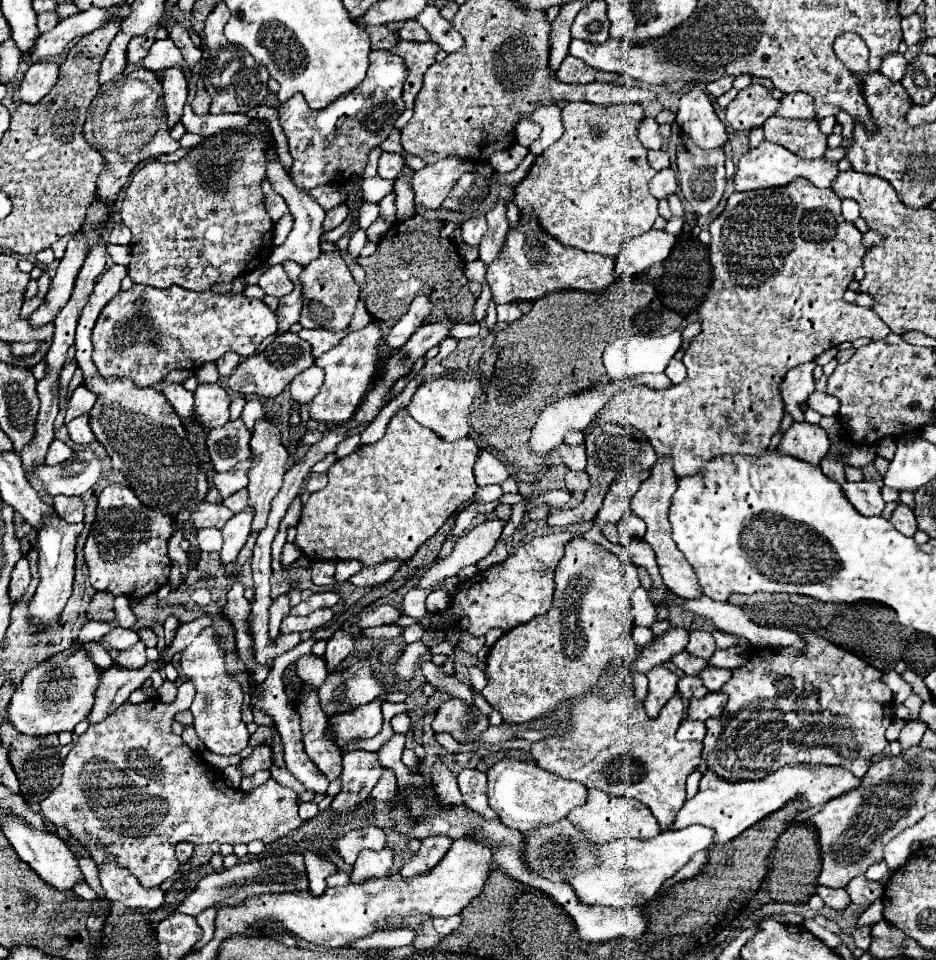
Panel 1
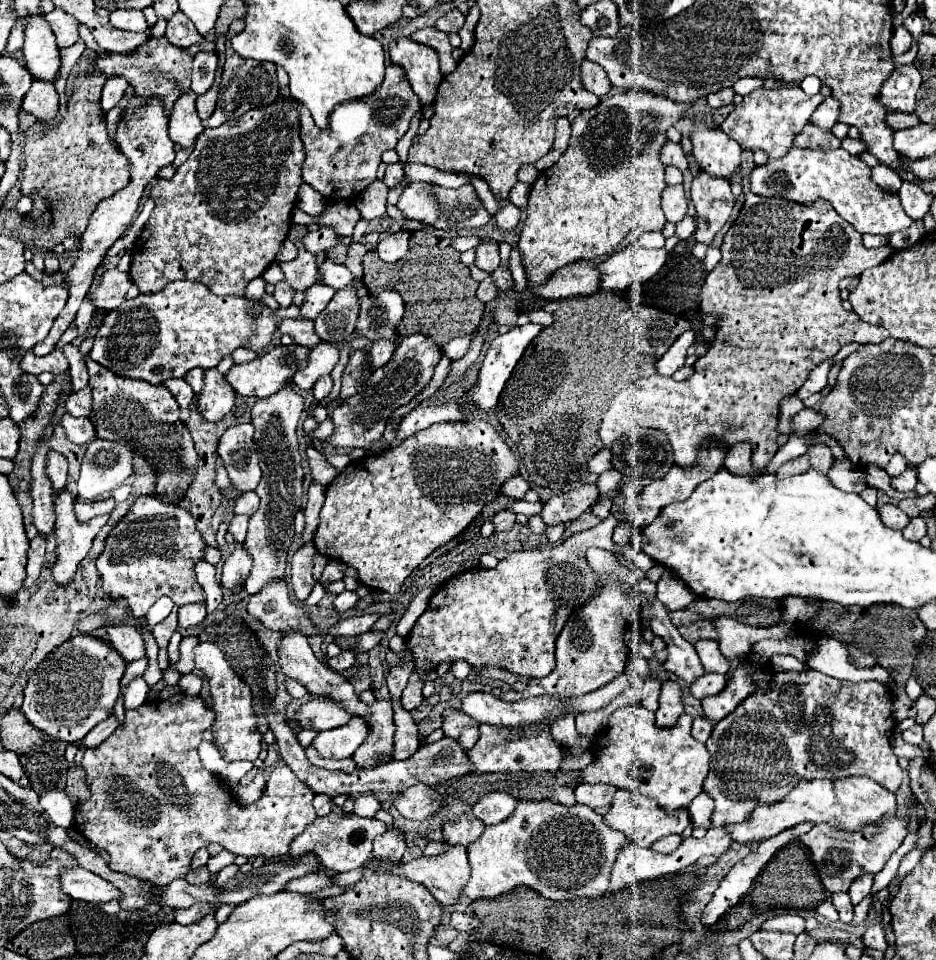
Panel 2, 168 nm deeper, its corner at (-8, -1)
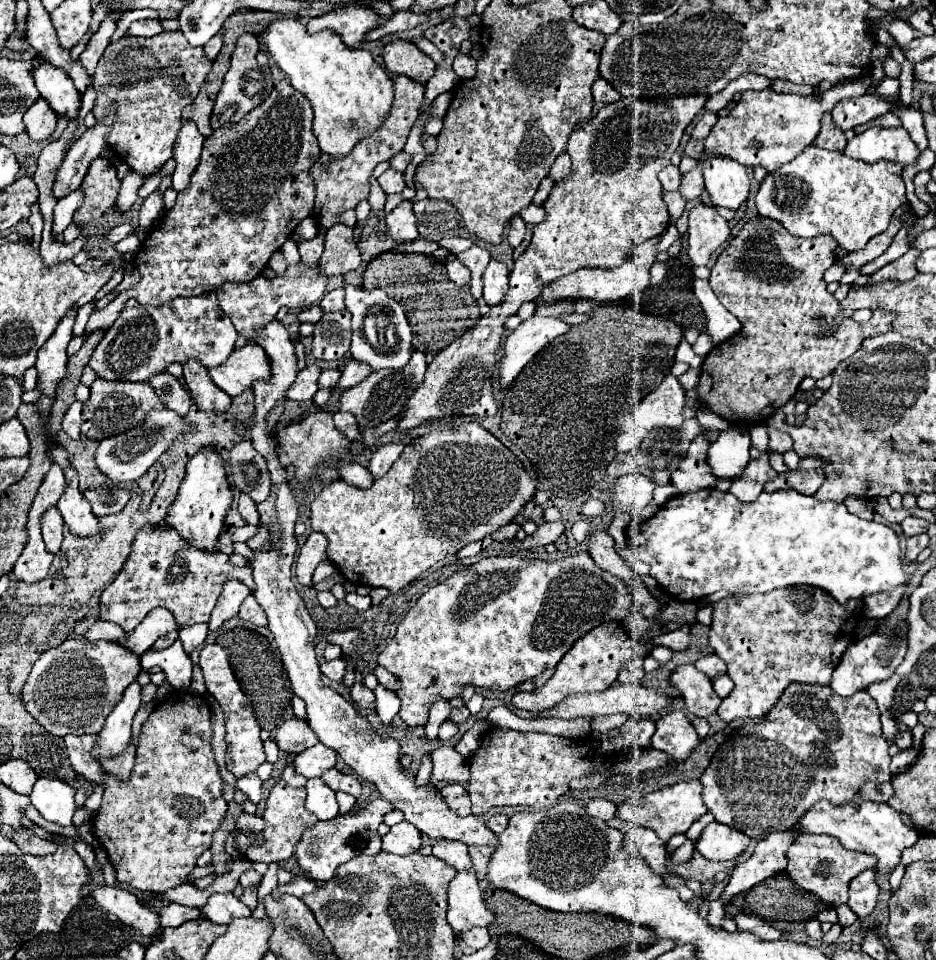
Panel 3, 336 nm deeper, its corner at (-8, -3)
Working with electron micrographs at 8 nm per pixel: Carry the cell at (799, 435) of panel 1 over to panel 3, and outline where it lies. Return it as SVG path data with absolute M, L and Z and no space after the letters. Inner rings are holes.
M810 469L810 471L794 471L794 473L780 473L774 481L766 483L764 491L780 491L780 489L794 489L802 495L814 495L824 481L824 471Z

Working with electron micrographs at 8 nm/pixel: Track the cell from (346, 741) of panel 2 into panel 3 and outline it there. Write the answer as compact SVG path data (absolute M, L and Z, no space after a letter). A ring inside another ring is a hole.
M316 743L314 747L294 757L296 773L306 779L322 777L322 773L332 769L334 765L336 765L336 751L332 751L330 747L324 747L322 743Z

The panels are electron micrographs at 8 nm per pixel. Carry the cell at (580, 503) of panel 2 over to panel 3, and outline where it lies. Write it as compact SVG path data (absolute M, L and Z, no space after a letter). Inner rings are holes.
M554 521L554 523L544 523L540 525L532 535L526 537L526 541L519 542L516 540L512 545L508 545L505 549L514 551L517 549L532 549L532 547L540 547L540 545L548 545L554 543L560 535L564 533L564 523L562 521Z

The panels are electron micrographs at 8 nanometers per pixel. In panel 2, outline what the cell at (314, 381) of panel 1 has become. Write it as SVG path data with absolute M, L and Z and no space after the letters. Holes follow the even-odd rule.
M324 375L324 377L320 377L320 379L314 383L312 395L314 395L316 401L320 401L322 397L326 397L326 395L330 393L330 389L332 389L332 377L330 377L330 375Z

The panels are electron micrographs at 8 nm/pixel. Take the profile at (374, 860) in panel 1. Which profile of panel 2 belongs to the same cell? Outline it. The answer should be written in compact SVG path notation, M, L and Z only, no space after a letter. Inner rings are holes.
M386 831L384 835L374 839L374 847L372 847L372 857L380 857L384 861L400 861L402 855L406 851L406 843L404 837Z

